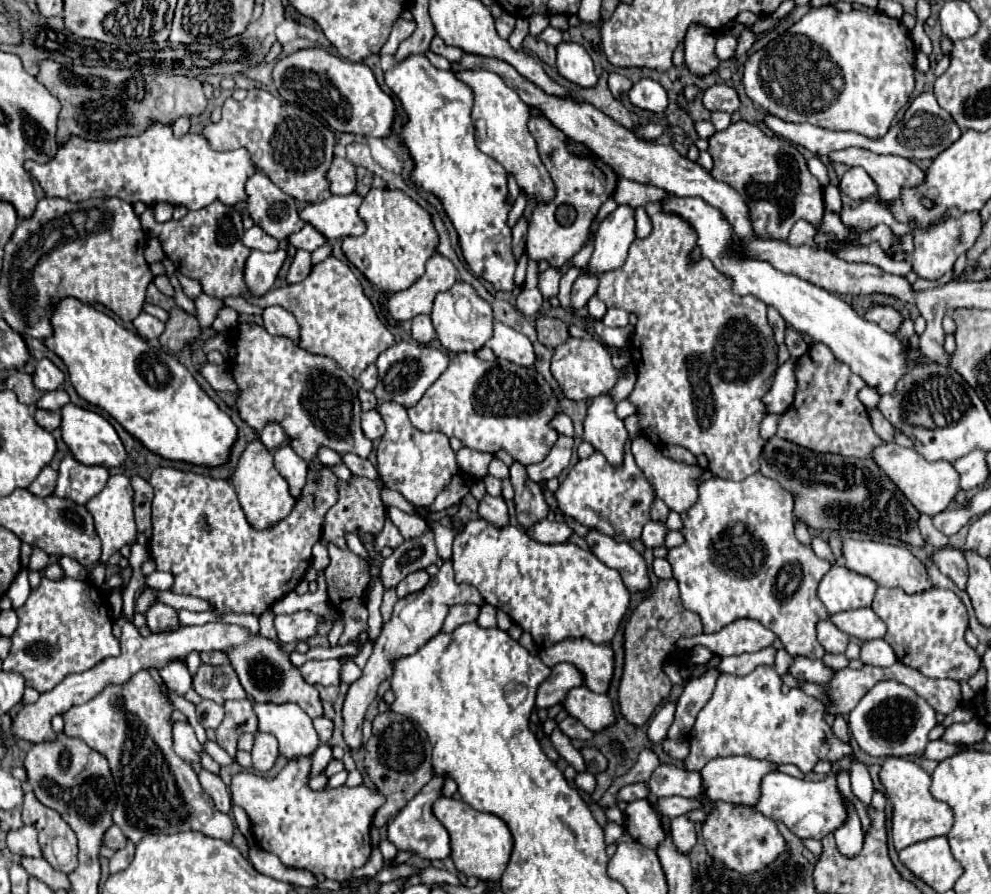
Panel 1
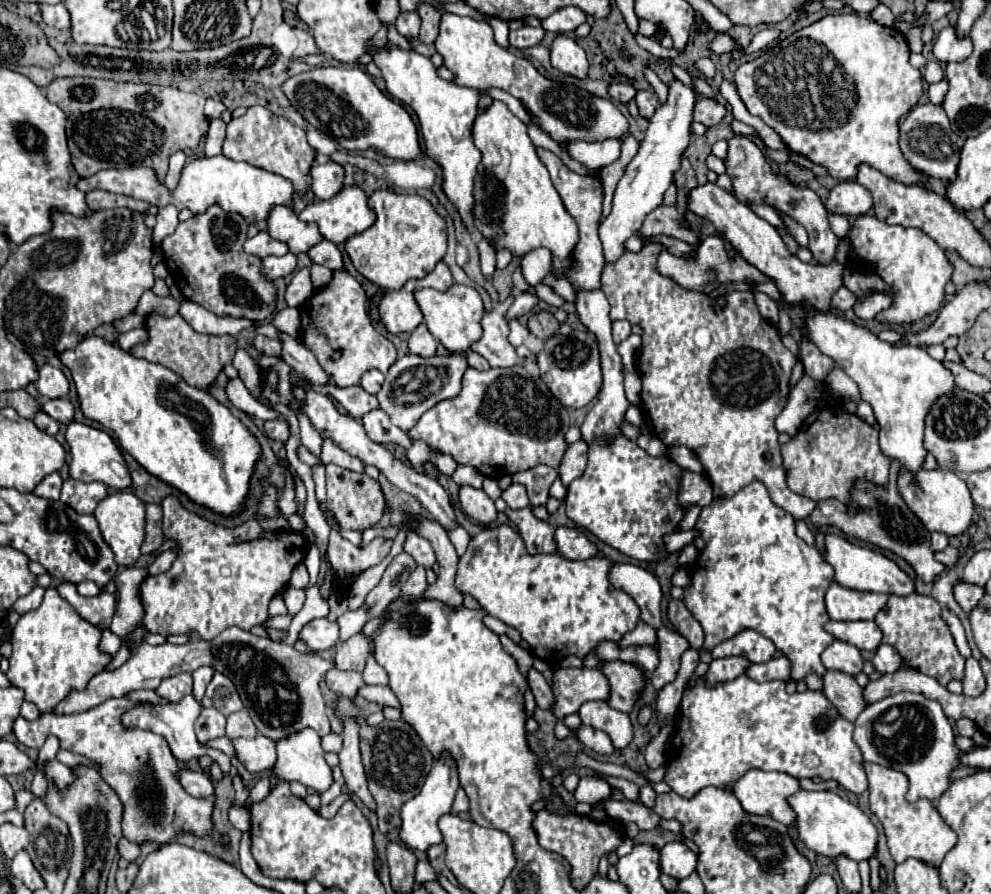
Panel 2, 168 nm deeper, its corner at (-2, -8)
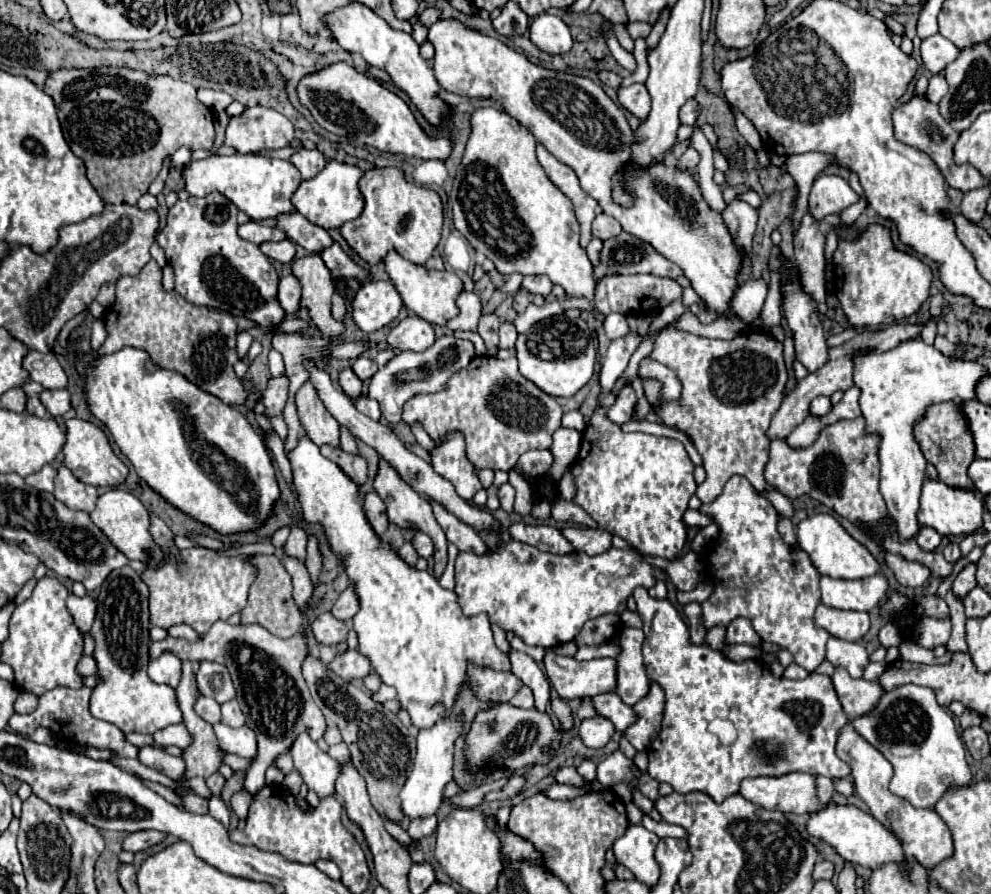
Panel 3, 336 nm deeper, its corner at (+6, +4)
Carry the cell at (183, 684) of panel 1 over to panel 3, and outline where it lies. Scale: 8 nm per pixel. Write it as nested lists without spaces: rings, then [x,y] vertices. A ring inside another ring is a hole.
[[[163,652],[157,660],[149,664],[147,672],[149,678],[153,678],[153,682],[163,682],[175,688],[181,680],[181,660],[169,652]]]

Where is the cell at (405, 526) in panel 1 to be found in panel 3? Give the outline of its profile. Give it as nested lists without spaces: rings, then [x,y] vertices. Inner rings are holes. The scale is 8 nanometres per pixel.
[[[417,532],[415,534],[415,538],[413,538],[413,546],[415,546],[415,550],[417,550],[417,554],[419,556],[423,556],[423,558],[431,558],[433,556],[433,542],[431,542],[431,538],[427,536],[427,534],[423,534],[423,532]]]

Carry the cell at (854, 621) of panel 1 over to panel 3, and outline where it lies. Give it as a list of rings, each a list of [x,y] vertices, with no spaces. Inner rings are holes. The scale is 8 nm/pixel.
[[[821,602],[815,610],[815,626],[827,630],[835,638],[857,642],[869,630],[869,614],[853,610],[837,610]]]

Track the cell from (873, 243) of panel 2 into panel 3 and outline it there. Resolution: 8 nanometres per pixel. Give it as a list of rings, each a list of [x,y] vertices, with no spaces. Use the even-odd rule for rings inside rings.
[[[871,224],[857,240],[841,240],[835,254],[835,296],[849,326],[895,324],[915,314],[929,298],[933,272],[919,258],[895,250],[891,234],[881,224]]]

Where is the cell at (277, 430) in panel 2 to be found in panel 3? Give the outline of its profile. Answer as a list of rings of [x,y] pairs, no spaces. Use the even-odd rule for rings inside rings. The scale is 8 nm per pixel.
[[[287,374],[269,378],[267,388],[263,390],[263,404],[267,408],[267,416],[281,416],[283,414],[283,408],[287,402],[287,390],[289,390]]]

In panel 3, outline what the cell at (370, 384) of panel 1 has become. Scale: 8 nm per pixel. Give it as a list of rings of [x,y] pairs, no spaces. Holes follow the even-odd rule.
[[[359,356],[353,362],[353,372],[359,376],[359,380],[365,380],[365,378],[371,378],[377,372],[377,364],[367,356]]]

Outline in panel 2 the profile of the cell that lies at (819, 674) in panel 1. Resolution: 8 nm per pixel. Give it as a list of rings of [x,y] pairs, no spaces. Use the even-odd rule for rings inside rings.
[[[827,670],[823,676],[823,694],[839,710],[839,714],[855,722],[857,714],[867,706],[861,698],[861,686],[845,672]]]

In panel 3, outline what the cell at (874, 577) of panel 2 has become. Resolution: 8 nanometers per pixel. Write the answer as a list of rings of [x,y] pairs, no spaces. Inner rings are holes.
[[[815,514],[811,518],[801,520],[797,524],[797,544],[809,556],[821,576],[855,580],[879,572],[877,560],[867,552],[863,544],[859,544],[853,536],[847,534],[845,528],[831,514]]]

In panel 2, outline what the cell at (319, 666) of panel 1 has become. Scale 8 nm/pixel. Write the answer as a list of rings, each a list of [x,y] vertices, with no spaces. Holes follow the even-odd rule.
[[[329,670],[325,674],[325,684],[329,690],[333,690],[337,696],[353,698],[357,690],[365,684],[361,678],[361,672],[345,672],[345,670]]]

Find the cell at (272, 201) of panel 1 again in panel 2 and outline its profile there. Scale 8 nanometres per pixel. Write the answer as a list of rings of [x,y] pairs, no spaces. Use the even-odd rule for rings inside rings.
[[[273,206],[267,218],[267,232],[271,238],[285,242],[291,254],[307,252],[321,240],[321,234],[313,222],[301,222],[289,206]]]

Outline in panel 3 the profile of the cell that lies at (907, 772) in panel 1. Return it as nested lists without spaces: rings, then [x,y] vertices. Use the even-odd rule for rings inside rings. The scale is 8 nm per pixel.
[[[851,720],[839,730],[835,750],[837,750],[837,756],[851,766],[855,790],[861,796],[861,800],[869,806],[869,812],[899,838],[899,842],[903,844],[903,852],[909,858],[915,858],[923,868],[933,870],[939,862],[943,862],[953,854],[953,840],[947,824],[939,818],[935,810],[917,810],[915,806],[909,806],[909,802],[905,802],[903,798],[889,792],[893,766],[889,766],[887,758],[853,728]]]

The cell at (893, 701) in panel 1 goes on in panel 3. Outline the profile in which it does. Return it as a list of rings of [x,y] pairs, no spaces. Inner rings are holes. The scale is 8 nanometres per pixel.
[[[907,684],[893,692],[885,692],[877,710],[865,718],[853,720],[853,724],[895,768],[895,778],[891,778],[889,786],[891,792],[905,798],[915,808],[935,808],[937,800],[941,800],[947,790],[971,784],[965,746],[951,714],[937,704],[933,690]]]

